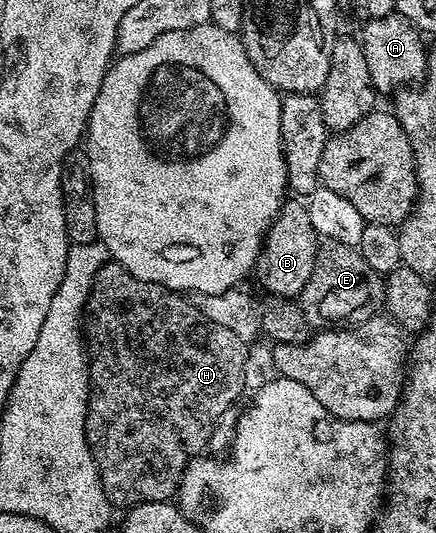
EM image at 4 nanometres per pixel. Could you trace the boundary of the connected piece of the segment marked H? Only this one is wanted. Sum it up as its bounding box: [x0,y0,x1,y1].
[86,261,247,509]

